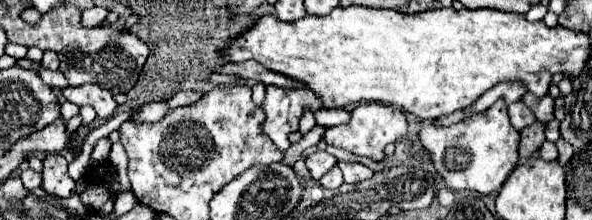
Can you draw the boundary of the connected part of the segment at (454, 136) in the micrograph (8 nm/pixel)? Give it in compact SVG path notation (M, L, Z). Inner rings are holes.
M496 101L486 113L478 113L472 119L464 119L450 127L438 127L428 123L418 133L422 145L432 153L432 163L446 187L452 191L478 191L490 195L498 191L512 169L518 165L518 141L520 133L510 125L504 101ZM446 165L466 165L464 169L448 169Z

